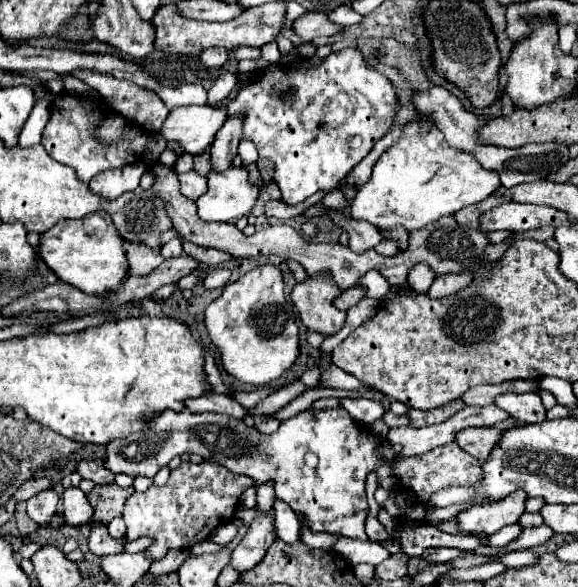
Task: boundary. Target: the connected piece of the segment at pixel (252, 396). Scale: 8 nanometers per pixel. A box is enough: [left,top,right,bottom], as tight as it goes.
[232,387,280,409]

